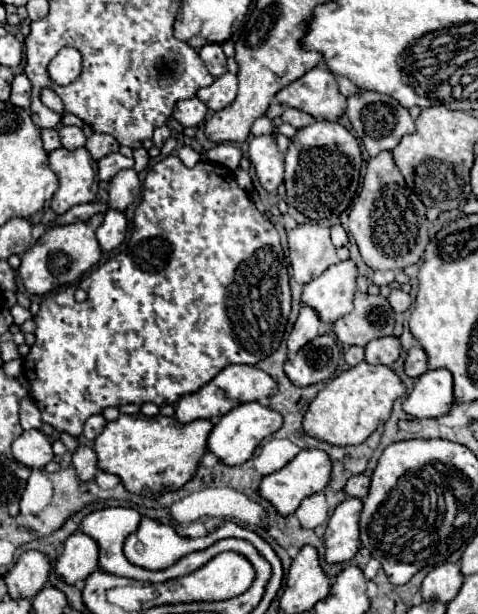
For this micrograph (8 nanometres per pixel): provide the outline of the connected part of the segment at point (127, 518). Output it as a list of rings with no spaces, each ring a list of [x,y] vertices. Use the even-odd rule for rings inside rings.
[[[103,508],[83,518],[81,532],[91,536],[99,550],[99,566],[107,574],[135,576],[135,566],[123,558],[123,542],[127,534],[139,528],[141,514],[133,508]]]

